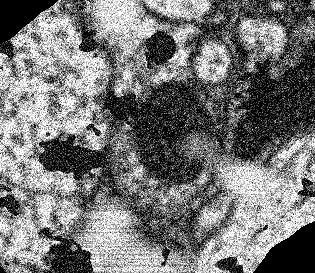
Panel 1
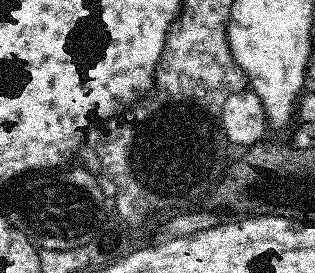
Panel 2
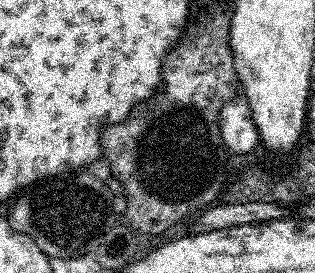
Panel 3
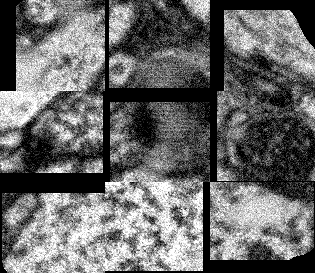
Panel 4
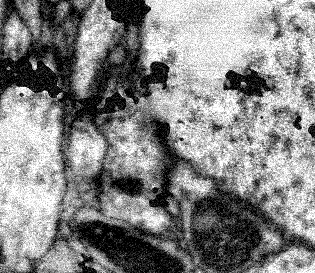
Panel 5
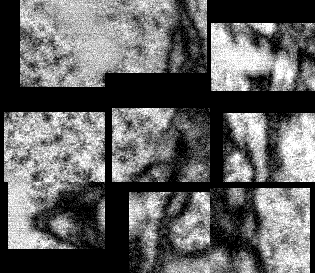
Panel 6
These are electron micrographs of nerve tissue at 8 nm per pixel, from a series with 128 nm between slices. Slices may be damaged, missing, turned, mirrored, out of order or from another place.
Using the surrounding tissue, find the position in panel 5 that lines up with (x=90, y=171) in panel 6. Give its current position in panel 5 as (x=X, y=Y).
(x=228, y=150)

